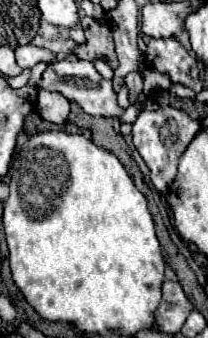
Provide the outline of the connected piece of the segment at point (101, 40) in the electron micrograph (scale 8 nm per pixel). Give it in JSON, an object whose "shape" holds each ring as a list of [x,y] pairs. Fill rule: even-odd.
{"shape":[[[85,16],[81,20],[85,34],[87,34],[87,44],[77,46],[75,56],[81,60],[105,60],[113,70],[117,70],[119,62],[117,62],[117,52],[115,52],[115,44],[113,44],[113,30],[107,22],[99,22],[93,20],[89,16]]]}

